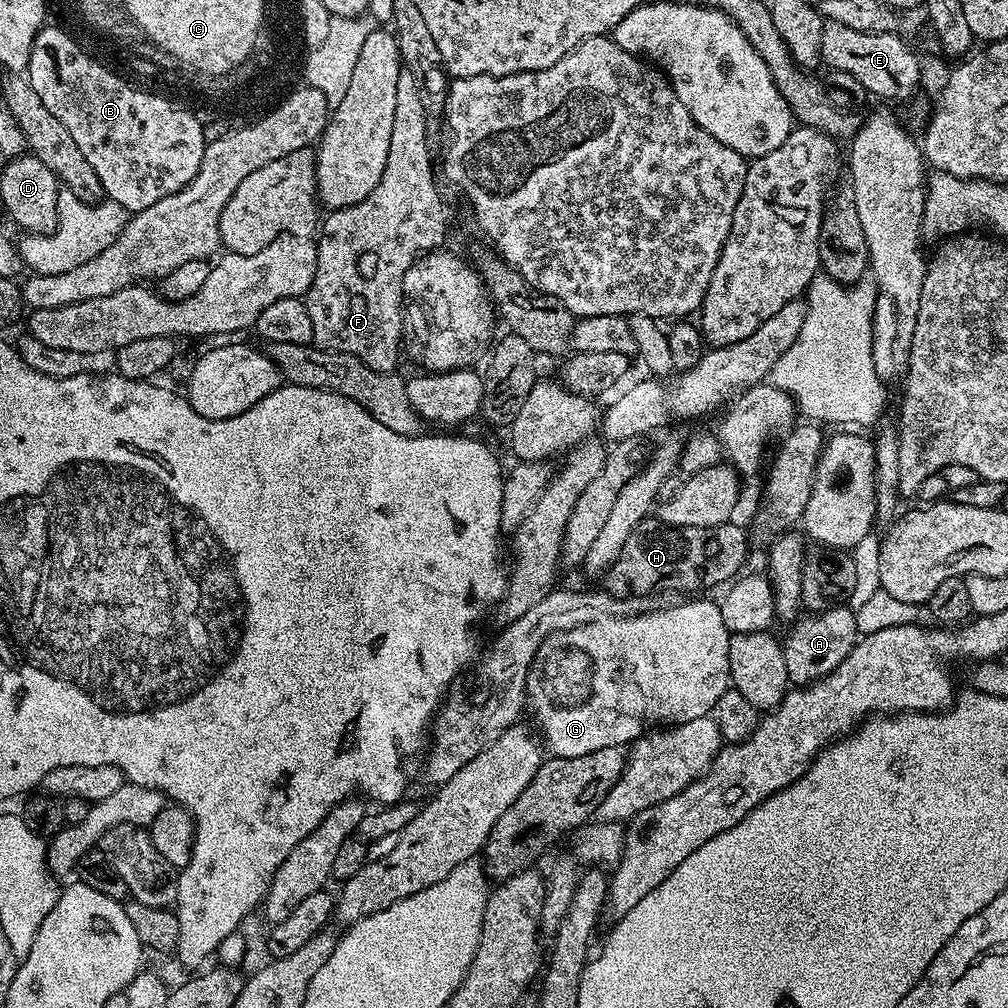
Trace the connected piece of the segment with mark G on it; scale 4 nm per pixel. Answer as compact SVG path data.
M688 598L685 604L677 608L657 607L651 612L644 612L635 616L604 617L589 624L578 624L571 628L562 628L551 632L538 646L538 654L528 667L526 678L526 708L536 719L535 727L538 729L539 739L545 749L549 748L552 756L562 758L578 758L578 754L590 754L594 750L602 750L602 746L625 746L631 745L640 739L649 730L660 725L671 726L673 724L685 724L694 718L702 718L709 715L715 709L716 703L722 698L724 692L729 691L730 677L728 667L730 666L730 633L726 622L722 622L722 607L712 600L696 600L700 598Z

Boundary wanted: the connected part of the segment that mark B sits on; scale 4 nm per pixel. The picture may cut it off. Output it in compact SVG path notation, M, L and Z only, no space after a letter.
M45 26L41 28L40 33L34 38L26 69L26 79L29 86L34 90L34 94L38 94L38 98L42 98L42 106L46 106L46 110L50 110L50 114L54 114L54 118L58 118L58 122L62 122L62 126L66 126L66 130L70 132L70 138L74 138L78 150L82 152L86 162L90 162L90 166L94 168L94 174L98 174L98 182L102 182L104 187L104 196L111 203L119 204L125 213L135 214L154 206L154 202L158 202L162 198L182 191L192 181L194 174L198 172L198 166L202 164L206 147L206 139L204 140L205 125L202 121L194 113L187 112L184 109L169 108L163 100L154 100L150 96L142 96L138 92L132 92L131 88L126 88L120 80L116 80L115 76L109 76L103 68L96 67L96 64L89 60L89 55L83 55L78 48L73 48L69 39L64 35L62 27L53 27Z

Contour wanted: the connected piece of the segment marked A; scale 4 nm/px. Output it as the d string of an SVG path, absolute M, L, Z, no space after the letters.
M829 606L820 612L801 615L791 625L792 633L782 642L789 685L815 684L824 676L829 676L838 666L842 666L844 659L852 652L858 639L856 614L851 607L838 607L840 606Z

